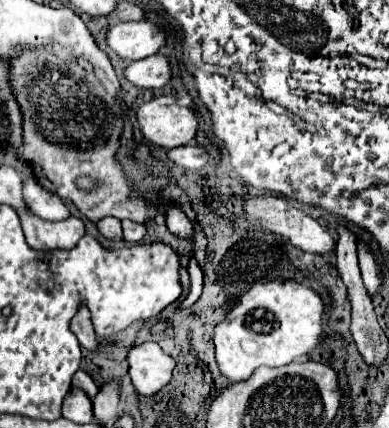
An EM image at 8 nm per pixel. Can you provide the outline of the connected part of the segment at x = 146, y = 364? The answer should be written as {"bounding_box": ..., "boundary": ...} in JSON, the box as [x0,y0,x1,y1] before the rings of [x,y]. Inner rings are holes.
{"bounding_box":[127,341,175,395],"boundary":[[[153,341],[135,345],[129,351],[127,361],[133,385],[141,395],[155,395],[163,389],[163,383],[171,381],[171,373],[175,369],[175,359]]]}

